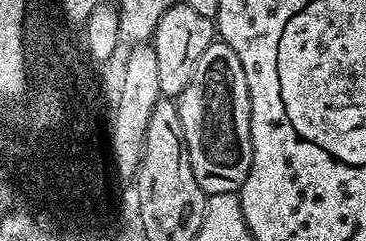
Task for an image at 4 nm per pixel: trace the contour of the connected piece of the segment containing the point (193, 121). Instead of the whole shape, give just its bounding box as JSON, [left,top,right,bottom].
[177,41,255,196]

